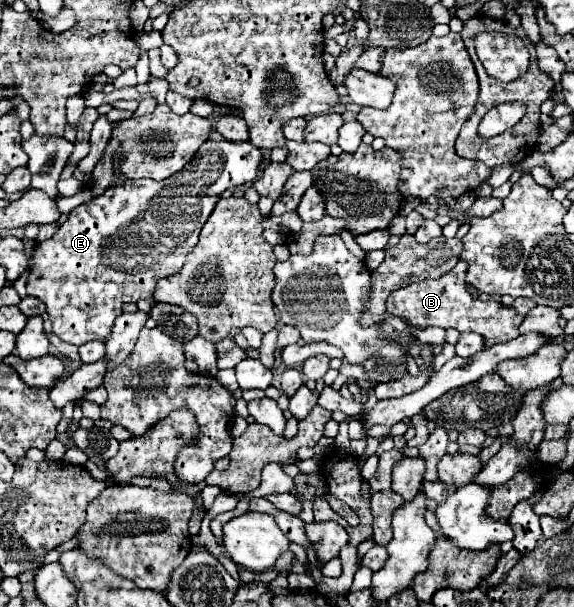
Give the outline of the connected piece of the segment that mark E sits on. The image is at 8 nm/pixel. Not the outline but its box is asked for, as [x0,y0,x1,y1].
[27,141,261,345]

